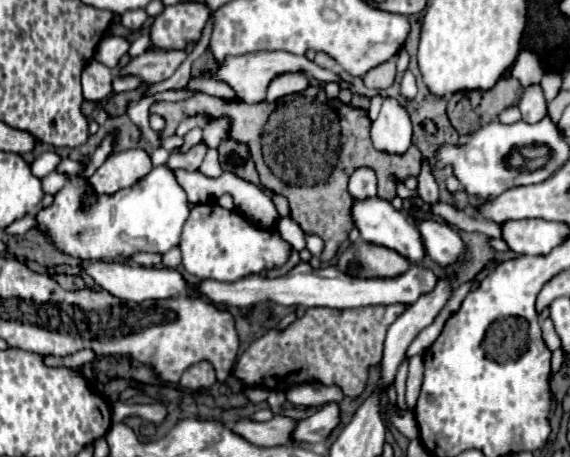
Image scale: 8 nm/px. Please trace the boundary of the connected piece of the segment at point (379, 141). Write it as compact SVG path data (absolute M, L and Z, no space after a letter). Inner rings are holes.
M384 98L382 110L370 128L372 142L388 154L404 154L412 144L412 120L398 98Z

